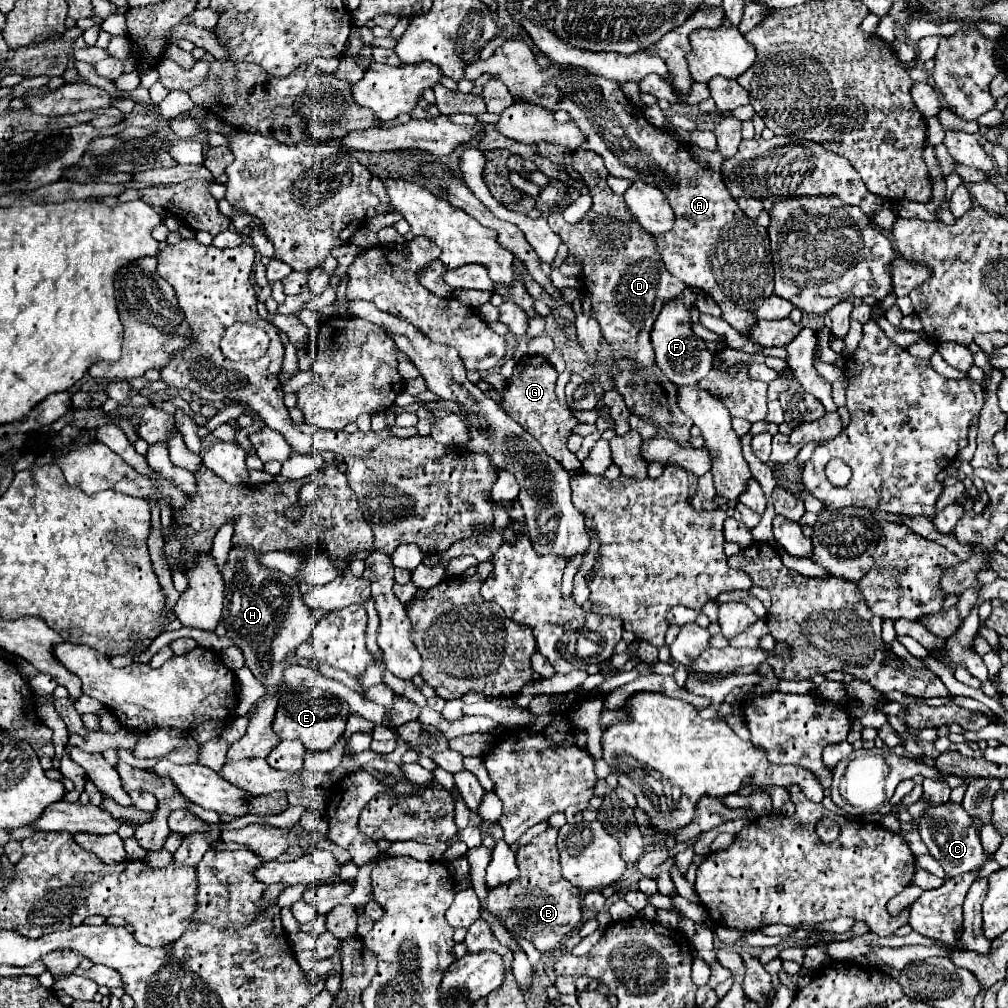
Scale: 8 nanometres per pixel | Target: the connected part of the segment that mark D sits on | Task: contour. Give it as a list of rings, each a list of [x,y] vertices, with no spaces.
[[[583,149],[571,155],[571,167],[583,175],[593,205],[579,223],[569,225],[559,215],[551,215],[547,221],[569,247],[569,253],[581,259],[581,289],[589,295],[591,315],[597,319],[603,339],[611,345],[611,359],[631,359],[637,369],[651,369],[655,367],[655,353],[651,347],[653,321],[663,303],[675,299],[685,285],[663,265],[655,237],[643,231],[643,227],[637,227],[635,221],[631,225],[631,213],[623,195],[615,195],[607,185],[609,171],[605,169],[603,159],[597,153]]]

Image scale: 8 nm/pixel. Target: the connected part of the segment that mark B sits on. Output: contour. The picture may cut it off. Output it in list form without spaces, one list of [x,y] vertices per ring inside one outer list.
[[[549,827],[537,835],[531,843],[521,845],[517,853],[519,877],[511,883],[487,889],[487,911],[501,921],[509,935],[527,939],[537,951],[553,951],[561,947],[563,939],[577,927],[583,925],[581,891],[571,887],[561,877],[559,853],[557,853],[557,829]]]

